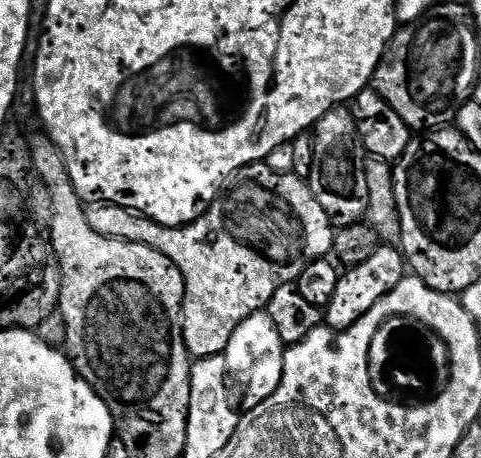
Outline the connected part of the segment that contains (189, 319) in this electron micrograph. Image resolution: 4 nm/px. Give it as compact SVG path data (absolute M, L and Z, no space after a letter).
M262 162L260 164L248 164L246 168L240 168L240 170L233 173L231 183L218 196L216 202L195 222L185 224L181 228L168 228L151 218L147 218L142 212L132 212L130 208L115 206L114 204L93 202L85 209L87 222L91 222L91 227L94 230L99 230L99 234L114 236L116 240L146 244L163 254L167 254L167 258L171 258L171 262L175 262L175 266L179 266L179 270L183 274L183 282L185 283L185 305L181 311L183 338L185 339L185 345L190 357L197 360L206 360L209 356L224 354L231 342L231 334L235 334L235 330L244 320L251 318L259 311L268 309L271 298L275 298L275 290L279 290L279 286L293 284L299 278L299 274L303 274L303 270L307 270L307 266L311 262L326 259L334 251L335 225L329 220L329 215L323 210L323 206L319 206L315 194L311 194L308 183L302 177L293 175L292 171L276 172L275 169L268 168L269 166L268 163Z

